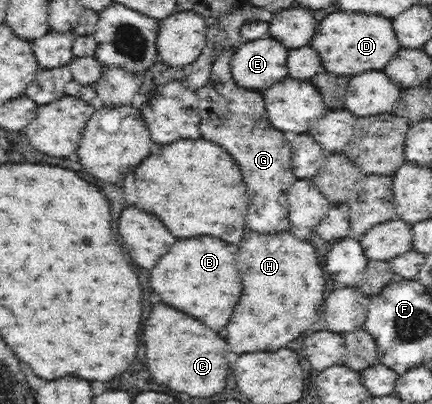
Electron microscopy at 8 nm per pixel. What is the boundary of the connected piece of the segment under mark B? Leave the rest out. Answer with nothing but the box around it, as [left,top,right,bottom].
[150,236,242,328]

